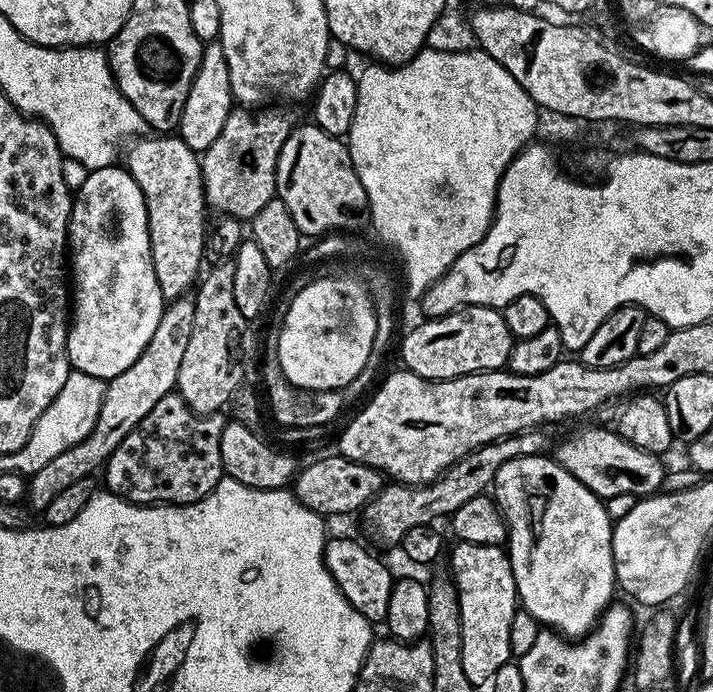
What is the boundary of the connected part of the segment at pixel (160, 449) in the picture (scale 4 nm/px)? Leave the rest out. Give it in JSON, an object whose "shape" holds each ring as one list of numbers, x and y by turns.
{"shape":[[173,390,166,394,154,405,154,410,118,442,114,454,102,469,104,476,103,487,131,504,193,504,218,486,218,482,225,477,222,466,222,430,226,423,225,417,220,414,202,416,200,413,190,410,190,406]]}

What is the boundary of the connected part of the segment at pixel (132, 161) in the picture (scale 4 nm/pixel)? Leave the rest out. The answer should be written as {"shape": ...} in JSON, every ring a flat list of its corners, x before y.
{"shape":[[148,134,133,139,127,148,126,167,142,190,148,211,154,278,158,278,165,301,171,302,197,283,200,264,205,263,206,201,200,156,176,134]]}

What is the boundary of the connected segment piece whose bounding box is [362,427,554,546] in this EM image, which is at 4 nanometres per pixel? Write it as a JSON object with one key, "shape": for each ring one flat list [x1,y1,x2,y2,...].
{"shape":[[543,427,531,428,525,432,495,440,493,444,487,444,466,454,457,464,452,464,448,471,443,472,437,480,431,480,429,484,385,483,379,494,362,510,365,530,374,539,381,540,384,544,398,546,402,538,406,538,407,532,414,526,436,524,443,516,444,519,451,517,452,513,458,510,458,506,470,502,470,498,485,495,491,489,498,470,502,470,506,462,523,456,545,455,553,447,554,440,551,440,544,432,547,431]]}

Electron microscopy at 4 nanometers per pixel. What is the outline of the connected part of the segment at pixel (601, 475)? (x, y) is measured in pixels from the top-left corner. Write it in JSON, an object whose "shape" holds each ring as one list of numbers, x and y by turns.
{"shape":[[584,428,554,448,554,459,561,464,582,486,589,488,595,496,628,496,643,498,661,491,664,480,664,464,659,455,647,452,622,439,619,431,608,428]]}

